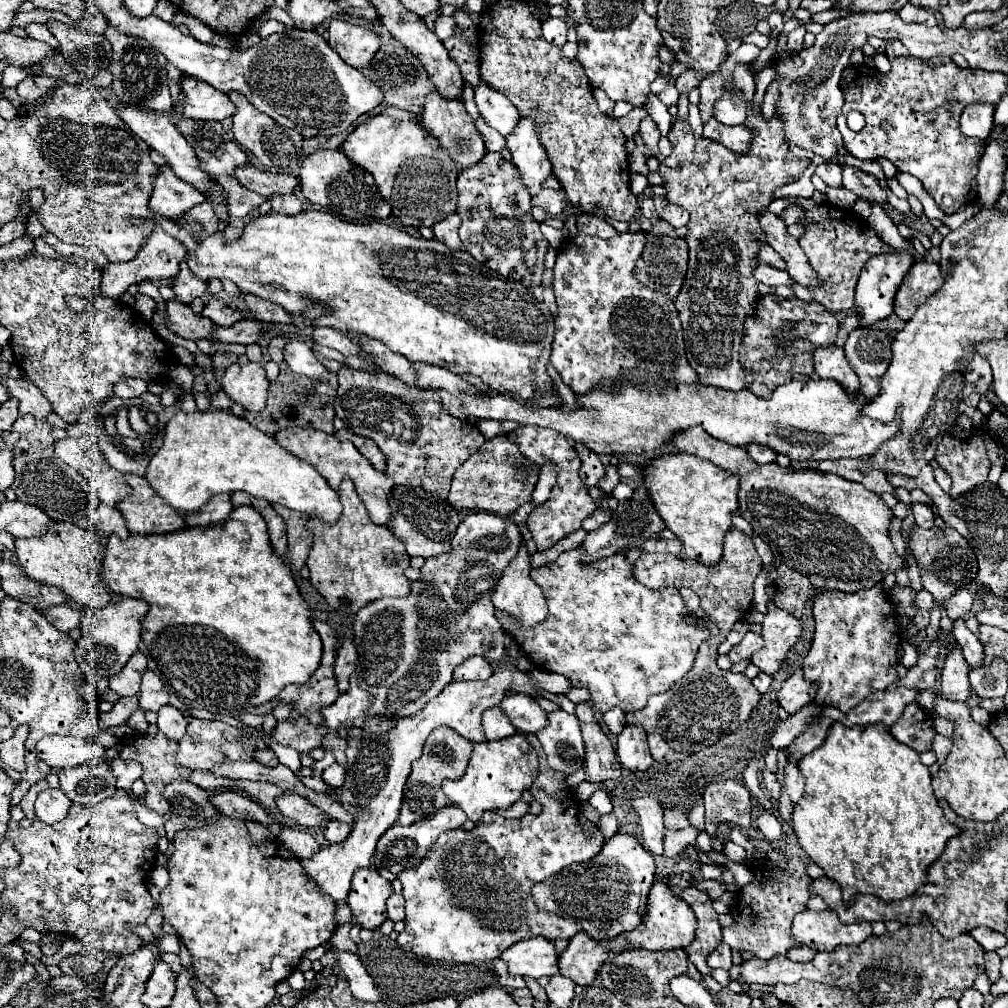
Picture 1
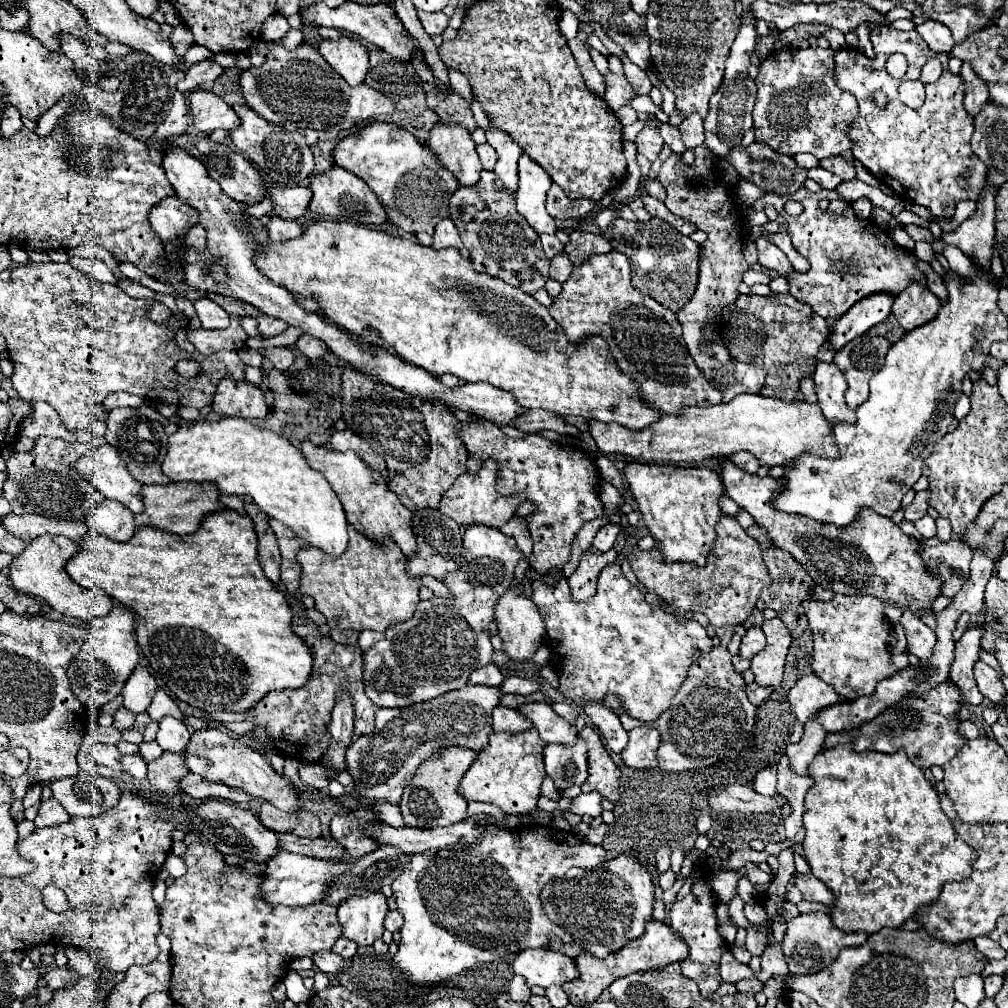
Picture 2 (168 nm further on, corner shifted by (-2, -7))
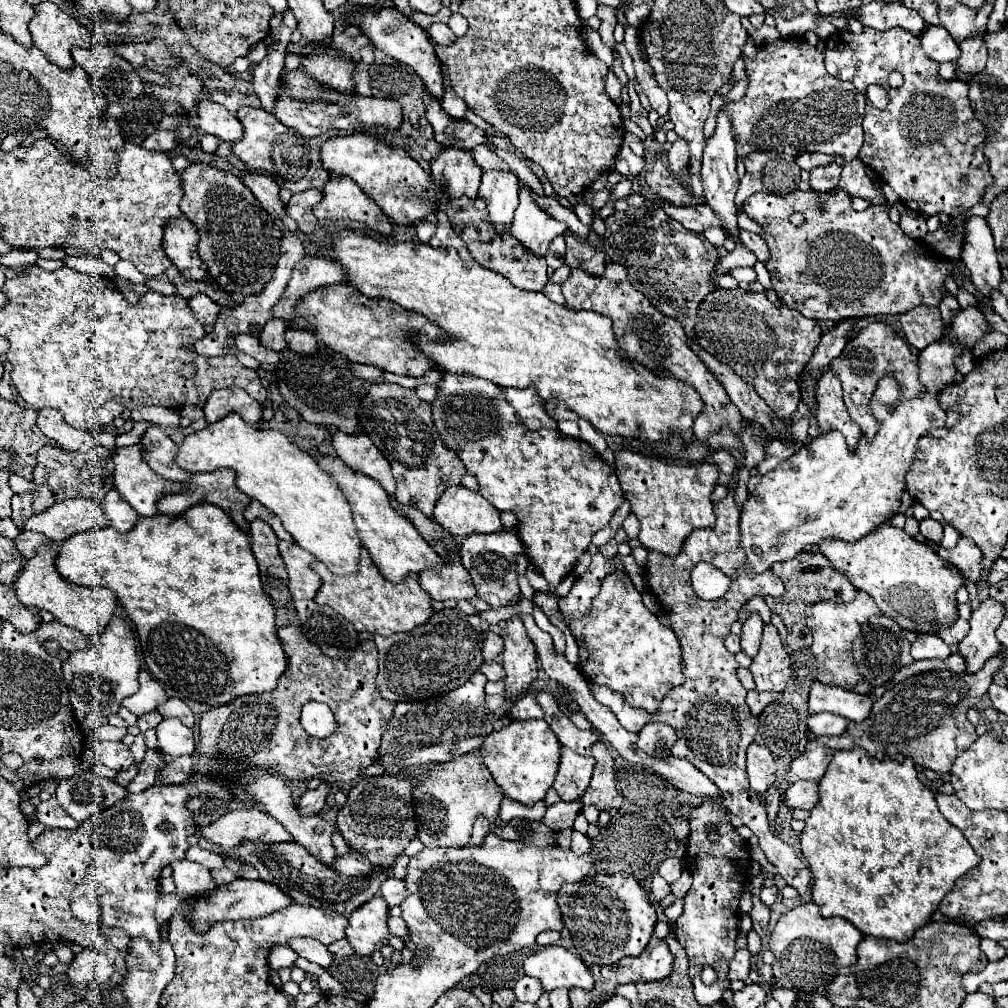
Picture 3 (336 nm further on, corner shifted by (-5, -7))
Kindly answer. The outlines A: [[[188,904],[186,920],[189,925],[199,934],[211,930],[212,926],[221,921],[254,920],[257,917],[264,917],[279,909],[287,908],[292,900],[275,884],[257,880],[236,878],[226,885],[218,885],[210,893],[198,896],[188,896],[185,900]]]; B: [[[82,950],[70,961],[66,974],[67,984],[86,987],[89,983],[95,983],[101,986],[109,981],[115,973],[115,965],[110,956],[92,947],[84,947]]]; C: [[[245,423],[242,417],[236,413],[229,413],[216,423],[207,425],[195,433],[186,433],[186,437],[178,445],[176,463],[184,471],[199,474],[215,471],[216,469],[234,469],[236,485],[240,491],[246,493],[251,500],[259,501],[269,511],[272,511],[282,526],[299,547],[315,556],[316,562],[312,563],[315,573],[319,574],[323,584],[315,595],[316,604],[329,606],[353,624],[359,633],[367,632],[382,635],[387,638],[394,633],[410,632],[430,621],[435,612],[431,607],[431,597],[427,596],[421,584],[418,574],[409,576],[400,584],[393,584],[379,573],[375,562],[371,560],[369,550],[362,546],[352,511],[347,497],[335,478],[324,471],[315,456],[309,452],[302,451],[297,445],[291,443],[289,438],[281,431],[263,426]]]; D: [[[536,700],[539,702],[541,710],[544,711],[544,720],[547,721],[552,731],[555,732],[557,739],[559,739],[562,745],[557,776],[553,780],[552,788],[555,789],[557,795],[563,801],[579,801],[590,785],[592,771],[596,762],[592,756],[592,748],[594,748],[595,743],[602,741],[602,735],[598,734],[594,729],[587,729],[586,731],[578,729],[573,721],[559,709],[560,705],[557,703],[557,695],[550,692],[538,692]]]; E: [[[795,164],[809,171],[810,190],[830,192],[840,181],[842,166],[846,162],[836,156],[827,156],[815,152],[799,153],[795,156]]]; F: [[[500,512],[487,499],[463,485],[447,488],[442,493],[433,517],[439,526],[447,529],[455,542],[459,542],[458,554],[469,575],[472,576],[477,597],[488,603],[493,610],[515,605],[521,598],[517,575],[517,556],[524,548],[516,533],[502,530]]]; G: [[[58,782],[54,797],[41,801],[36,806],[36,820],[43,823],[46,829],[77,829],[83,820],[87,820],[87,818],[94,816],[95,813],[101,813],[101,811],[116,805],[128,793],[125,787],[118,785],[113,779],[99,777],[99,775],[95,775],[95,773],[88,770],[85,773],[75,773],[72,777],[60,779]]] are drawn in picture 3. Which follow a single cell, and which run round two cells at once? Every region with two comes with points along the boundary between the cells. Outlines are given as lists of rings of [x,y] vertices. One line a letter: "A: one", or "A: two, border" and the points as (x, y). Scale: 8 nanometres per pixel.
A: one
B: one
C: two, border (362, 546), (359, 551), (358, 568), (350, 574), (335, 574), (316, 560)
D: two, border (562, 746), (567, 746), (579, 754), (591, 756)
E: two, border (842, 165), (833, 162), (819, 165), (809, 171)
F: two, border (502, 531), (473, 533), (458, 541)
G: two, border (54, 796), (58, 804), (79, 823)

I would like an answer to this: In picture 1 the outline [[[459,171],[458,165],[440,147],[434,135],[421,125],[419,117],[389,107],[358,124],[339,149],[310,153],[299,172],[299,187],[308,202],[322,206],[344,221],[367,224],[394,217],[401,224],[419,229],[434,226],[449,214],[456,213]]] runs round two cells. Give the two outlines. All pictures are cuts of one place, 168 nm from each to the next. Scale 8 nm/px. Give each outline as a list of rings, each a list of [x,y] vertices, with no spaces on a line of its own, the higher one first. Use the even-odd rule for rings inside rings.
[[[386,108],[358,124],[339,150],[374,177],[382,198],[391,208],[391,217],[399,219],[401,224],[418,229],[431,227],[456,213],[460,169],[414,114],[400,108]]]
[[[339,149],[310,153],[299,172],[299,187],[308,202],[322,206],[344,221],[367,224],[391,217],[391,208],[382,198],[374,177],[354,165]]]

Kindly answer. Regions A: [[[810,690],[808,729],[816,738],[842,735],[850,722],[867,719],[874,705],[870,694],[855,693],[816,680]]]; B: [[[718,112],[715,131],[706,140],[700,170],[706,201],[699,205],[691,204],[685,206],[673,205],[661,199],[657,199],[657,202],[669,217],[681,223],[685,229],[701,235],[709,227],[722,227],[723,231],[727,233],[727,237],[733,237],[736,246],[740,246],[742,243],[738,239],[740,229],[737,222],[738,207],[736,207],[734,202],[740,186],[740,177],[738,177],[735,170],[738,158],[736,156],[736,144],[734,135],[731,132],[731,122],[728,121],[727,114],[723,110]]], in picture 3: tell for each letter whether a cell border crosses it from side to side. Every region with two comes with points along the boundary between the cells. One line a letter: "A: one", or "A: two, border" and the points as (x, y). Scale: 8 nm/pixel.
A: two, border (810, 716), (815, 712), (828, 711), (841, 714), (850, 721)
B: two, border (703, 202), (710, 208), (722, 226)

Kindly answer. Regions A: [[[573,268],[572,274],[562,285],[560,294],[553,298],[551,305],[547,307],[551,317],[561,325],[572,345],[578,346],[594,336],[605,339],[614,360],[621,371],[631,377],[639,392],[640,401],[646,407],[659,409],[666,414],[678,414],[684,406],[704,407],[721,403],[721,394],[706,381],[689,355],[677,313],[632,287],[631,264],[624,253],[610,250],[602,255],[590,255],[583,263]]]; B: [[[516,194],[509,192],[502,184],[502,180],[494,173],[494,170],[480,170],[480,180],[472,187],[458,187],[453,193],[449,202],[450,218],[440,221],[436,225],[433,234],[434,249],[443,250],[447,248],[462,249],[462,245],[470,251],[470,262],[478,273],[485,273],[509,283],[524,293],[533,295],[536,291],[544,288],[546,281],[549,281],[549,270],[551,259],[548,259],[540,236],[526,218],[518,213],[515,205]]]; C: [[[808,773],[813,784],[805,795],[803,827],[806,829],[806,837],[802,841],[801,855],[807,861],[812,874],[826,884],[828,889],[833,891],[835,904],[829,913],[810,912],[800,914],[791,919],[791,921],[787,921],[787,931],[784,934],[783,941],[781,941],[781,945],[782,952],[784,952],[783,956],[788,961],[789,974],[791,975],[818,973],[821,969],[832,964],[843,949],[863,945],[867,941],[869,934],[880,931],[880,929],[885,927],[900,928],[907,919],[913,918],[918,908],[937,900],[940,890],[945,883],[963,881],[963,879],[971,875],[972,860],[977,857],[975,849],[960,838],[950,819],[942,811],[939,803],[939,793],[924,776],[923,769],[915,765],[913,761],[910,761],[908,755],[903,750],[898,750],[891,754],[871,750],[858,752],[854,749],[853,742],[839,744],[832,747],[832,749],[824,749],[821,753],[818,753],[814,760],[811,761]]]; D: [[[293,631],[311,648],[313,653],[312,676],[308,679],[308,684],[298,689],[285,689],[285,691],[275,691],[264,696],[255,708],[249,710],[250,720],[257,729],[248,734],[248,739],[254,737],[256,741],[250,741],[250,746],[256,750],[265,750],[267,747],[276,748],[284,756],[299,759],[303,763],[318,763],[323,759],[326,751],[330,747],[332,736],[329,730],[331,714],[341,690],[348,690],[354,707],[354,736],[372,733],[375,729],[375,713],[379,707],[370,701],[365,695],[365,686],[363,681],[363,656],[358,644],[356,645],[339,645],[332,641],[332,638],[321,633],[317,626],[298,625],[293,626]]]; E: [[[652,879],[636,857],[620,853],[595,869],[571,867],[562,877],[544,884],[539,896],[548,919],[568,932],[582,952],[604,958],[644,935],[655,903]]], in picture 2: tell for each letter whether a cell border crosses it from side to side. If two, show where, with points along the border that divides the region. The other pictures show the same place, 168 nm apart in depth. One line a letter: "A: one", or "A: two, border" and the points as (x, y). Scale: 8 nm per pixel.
A: one
B: two, border (448, 218), (455, 224), (463, 244)
C: two, border (829, 913), (832, 921), (844, 931), (855, 932), (863, 930), (869, 933)
D: one
E: one

